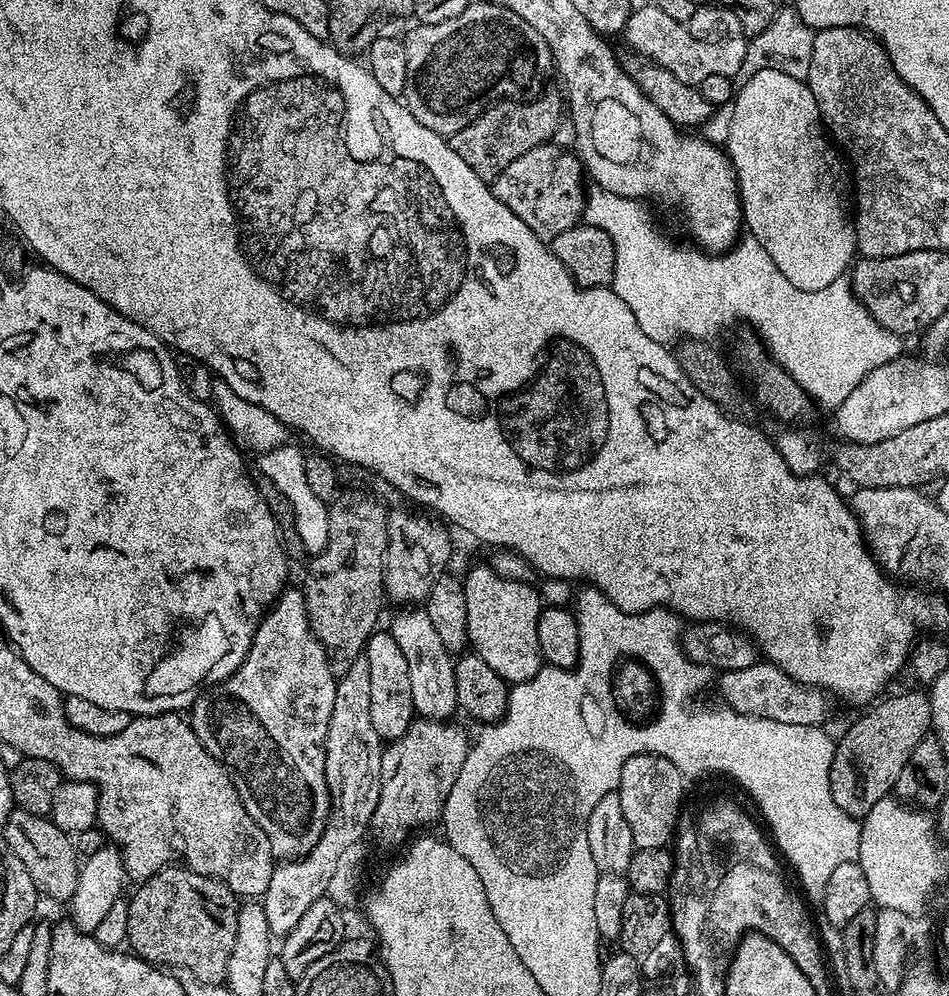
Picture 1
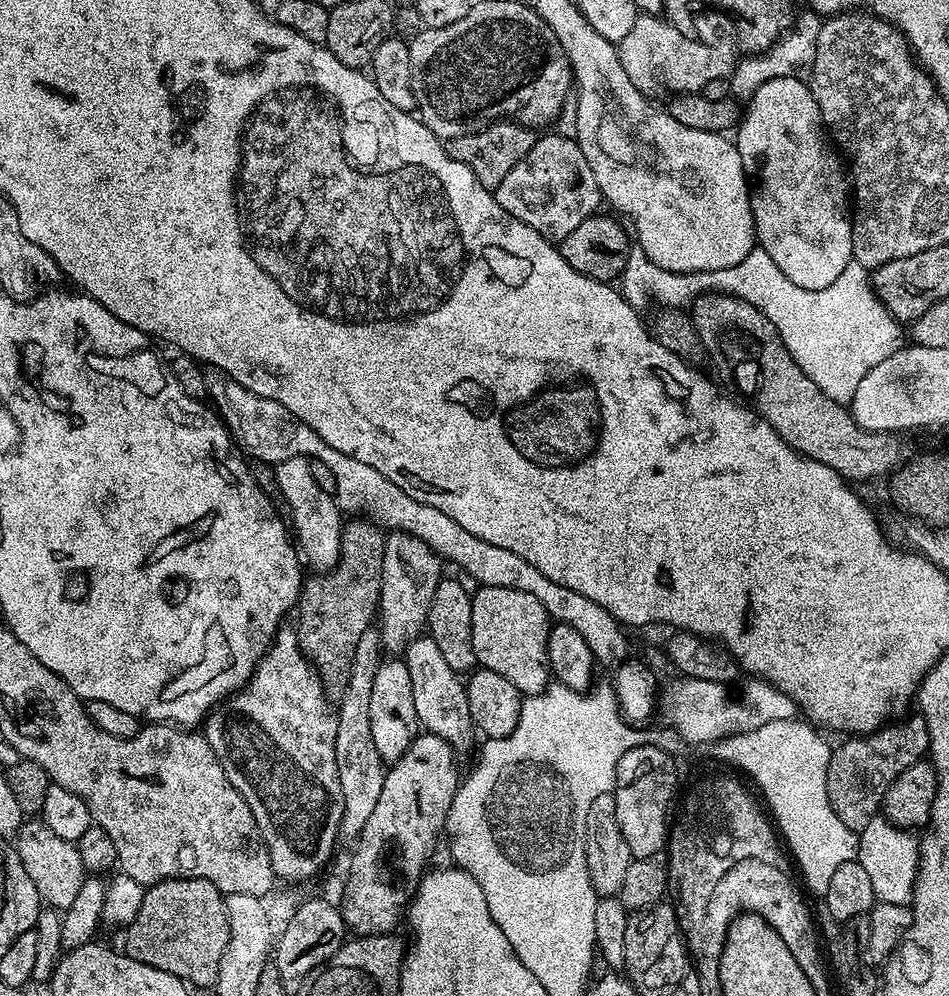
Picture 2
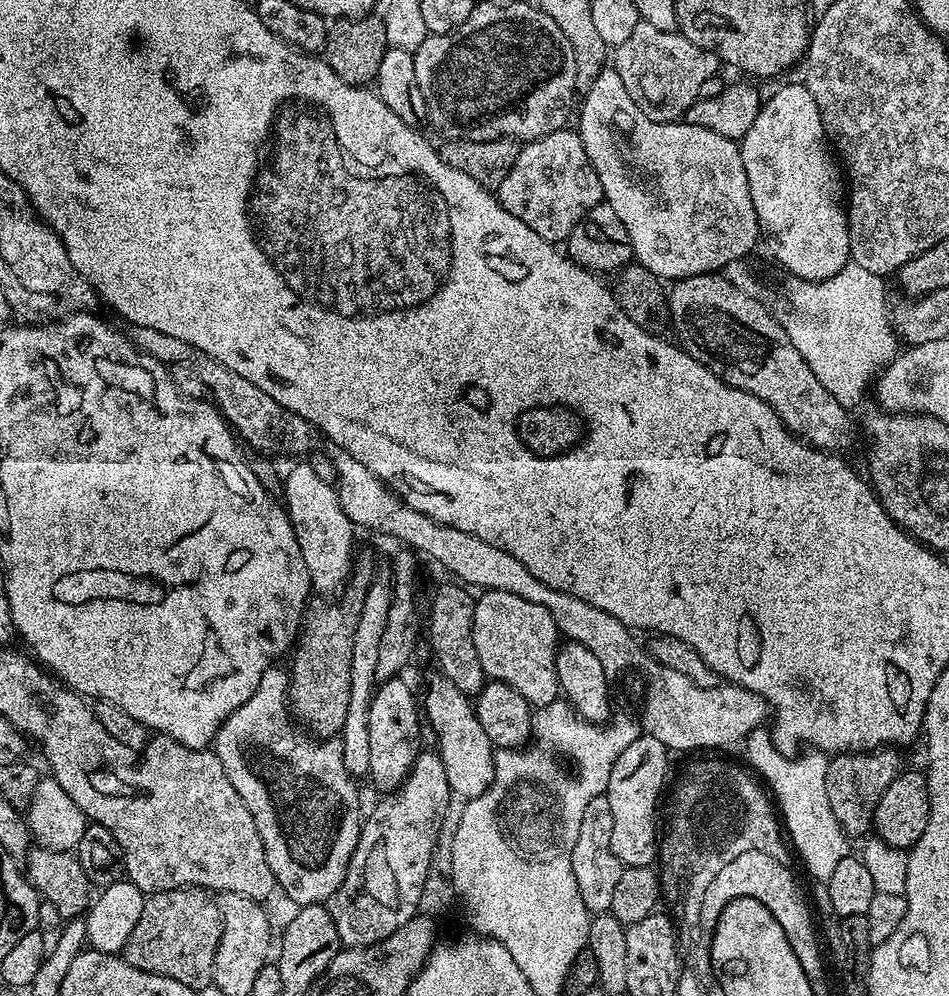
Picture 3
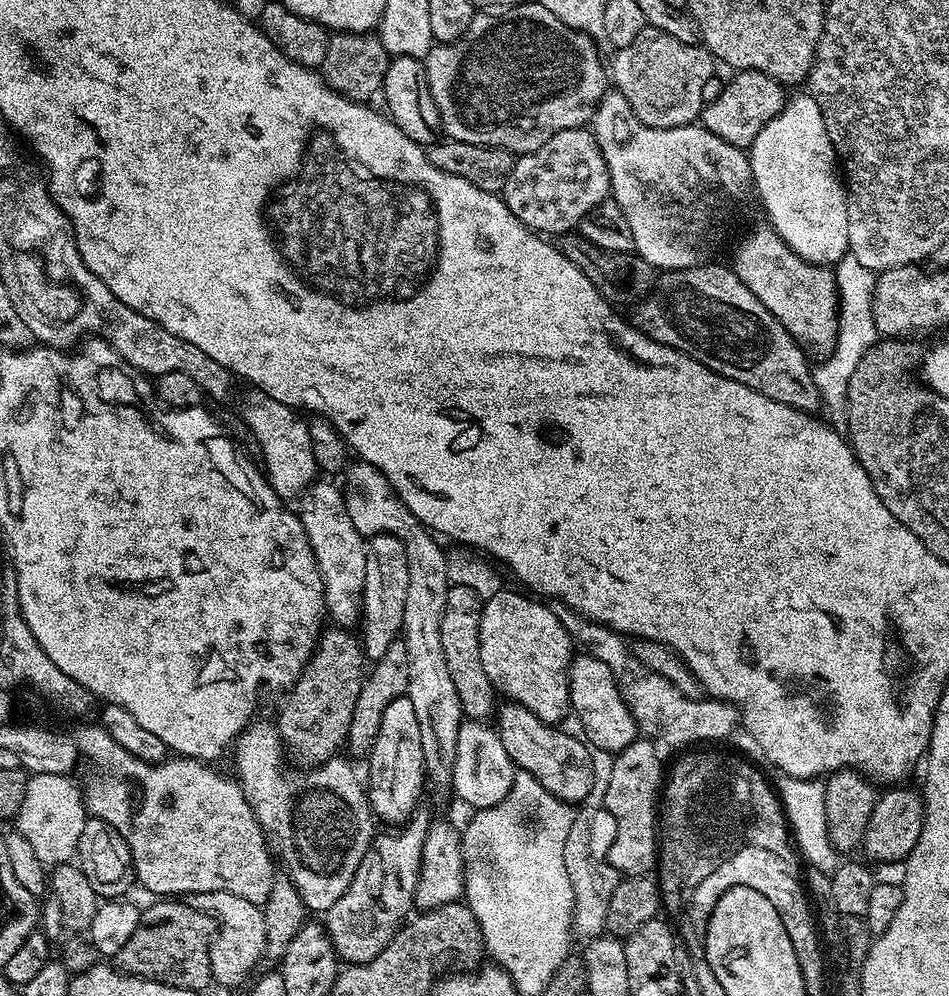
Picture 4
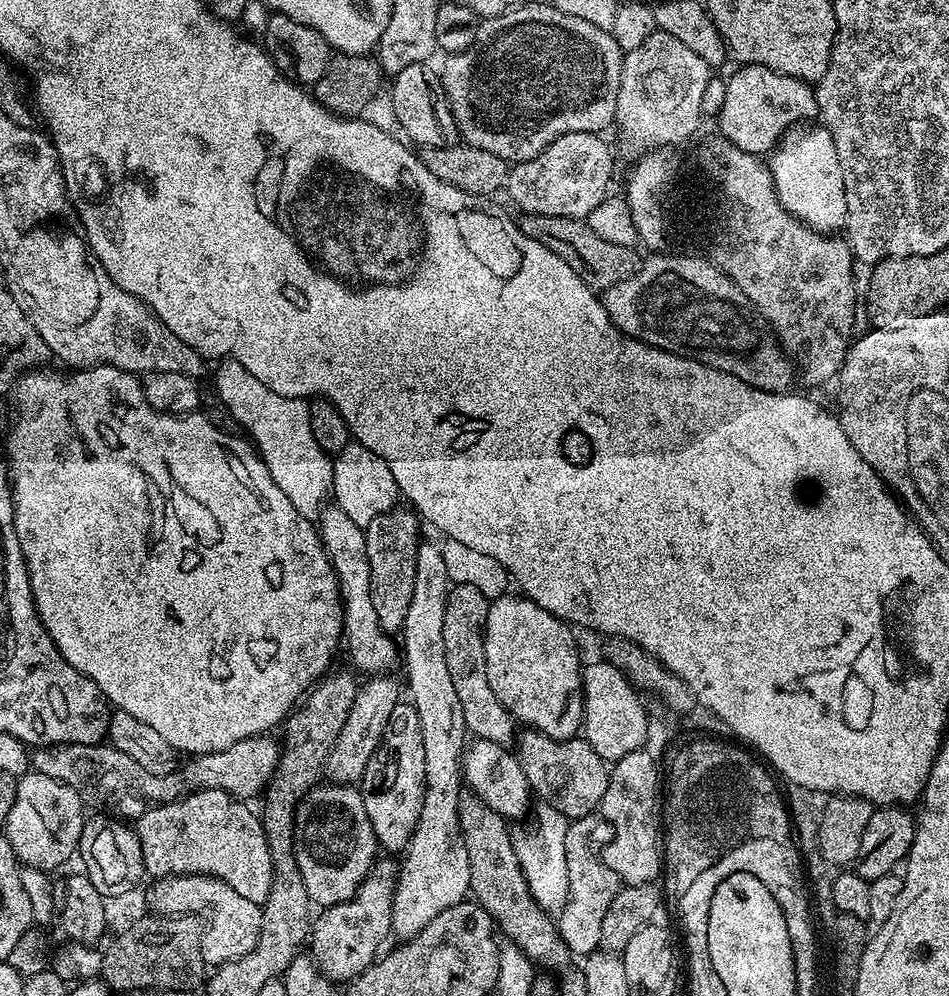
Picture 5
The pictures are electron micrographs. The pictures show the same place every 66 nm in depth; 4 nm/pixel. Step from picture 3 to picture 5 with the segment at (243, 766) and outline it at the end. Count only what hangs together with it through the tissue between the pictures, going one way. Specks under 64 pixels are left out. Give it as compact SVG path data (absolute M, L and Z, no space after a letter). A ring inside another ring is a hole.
M321 783L312 789L298 805L296 813L296 865L302 870L302 882L313 905L321 909L351 900L360 891L360 884L372 870L378 856L376 835L370 826L362 794L346 784Z

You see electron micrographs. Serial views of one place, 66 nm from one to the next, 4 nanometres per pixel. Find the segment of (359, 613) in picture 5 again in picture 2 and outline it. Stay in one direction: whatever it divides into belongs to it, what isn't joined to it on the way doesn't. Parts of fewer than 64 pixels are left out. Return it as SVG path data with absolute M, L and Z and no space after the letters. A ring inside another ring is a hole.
M306 456L286 458L281 464L275 465L275 469L278 486L286 496L288 512L292 516L290 528L303 559L307 563L309 560L316 570L333 568L340 557L340 539L345 526L333 493L322 490L322 486L314 482L314 474L310 474L310 460Z

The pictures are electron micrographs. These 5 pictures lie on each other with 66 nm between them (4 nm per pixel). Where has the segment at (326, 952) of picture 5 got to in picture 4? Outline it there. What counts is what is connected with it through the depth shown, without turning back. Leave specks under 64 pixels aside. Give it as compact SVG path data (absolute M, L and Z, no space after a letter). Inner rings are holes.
M417 810L403 824L384 830L388 832L377 831L350 886L346 886L346 894L328 908L326 931L337 957L345 965L370 962L370 958L380 953L405 923L408 907L412 908L414 904L423 842L429 825L430 817L423 810Z

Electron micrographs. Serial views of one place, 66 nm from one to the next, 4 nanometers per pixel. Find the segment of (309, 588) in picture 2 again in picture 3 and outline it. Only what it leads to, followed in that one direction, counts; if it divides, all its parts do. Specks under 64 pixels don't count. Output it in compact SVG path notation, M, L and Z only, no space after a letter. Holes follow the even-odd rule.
M364 552L360 556L359 553L351 576L336 598L340 600L313 599L302 617L300 634L291 657L290 708L317 737L339 737L346 722L346 710L350 710L350 654L354 651L354 630L358 630L364 599L377 571L378 565L372 561L371 554Z

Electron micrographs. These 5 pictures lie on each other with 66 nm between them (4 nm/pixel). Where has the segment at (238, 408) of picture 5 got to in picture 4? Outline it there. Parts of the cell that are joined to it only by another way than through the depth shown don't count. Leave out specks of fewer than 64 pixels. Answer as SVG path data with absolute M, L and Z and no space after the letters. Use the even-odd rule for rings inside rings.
M263 394L252 395L256 396L249 398L248 409L243 409L242 415L261 444L262 468L267 482L280 495L281 500L295 501L318 476L308 425L296 417L299 416L297 409Z

